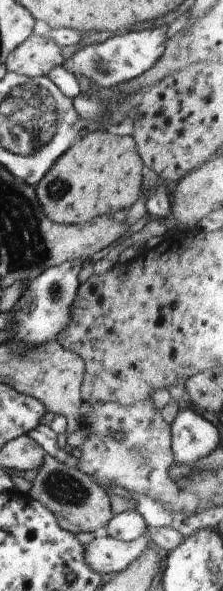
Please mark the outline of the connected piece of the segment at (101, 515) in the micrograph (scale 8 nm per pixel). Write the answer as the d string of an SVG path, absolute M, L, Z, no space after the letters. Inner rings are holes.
M49 454L45 455L43 465L38 470L29 494L57 517L62 530L72 534L91 533L101 527L107 527L109 521L113 519L111 504L104 487L95 483L88 473L81 473L75 467L59 463Z

